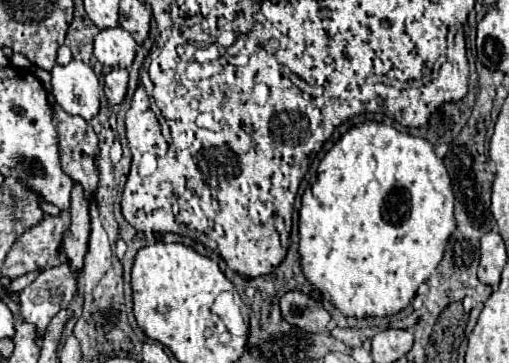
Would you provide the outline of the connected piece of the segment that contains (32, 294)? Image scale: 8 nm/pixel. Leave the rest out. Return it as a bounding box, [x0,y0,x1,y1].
[18,262,76,336]

